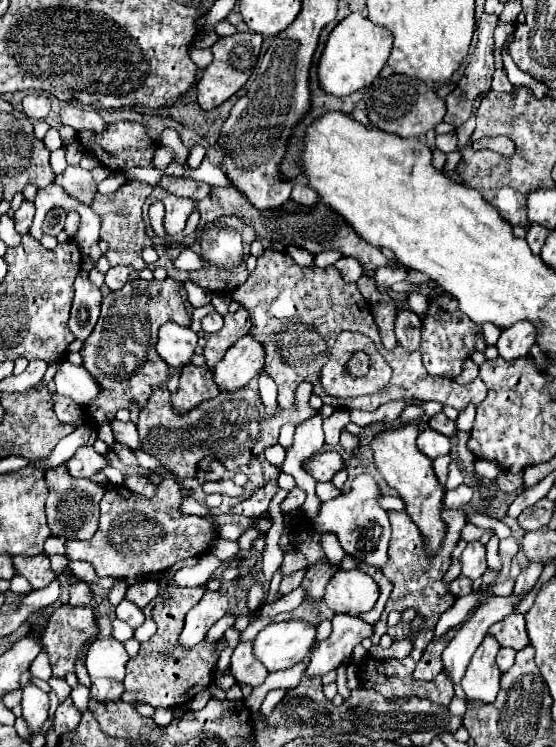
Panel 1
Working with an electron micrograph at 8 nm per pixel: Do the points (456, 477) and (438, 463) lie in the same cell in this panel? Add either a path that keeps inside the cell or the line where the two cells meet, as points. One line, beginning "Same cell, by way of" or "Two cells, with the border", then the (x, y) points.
Two cells, with the border (445, 486), (448, 480), (448, 467), (453, 457)

